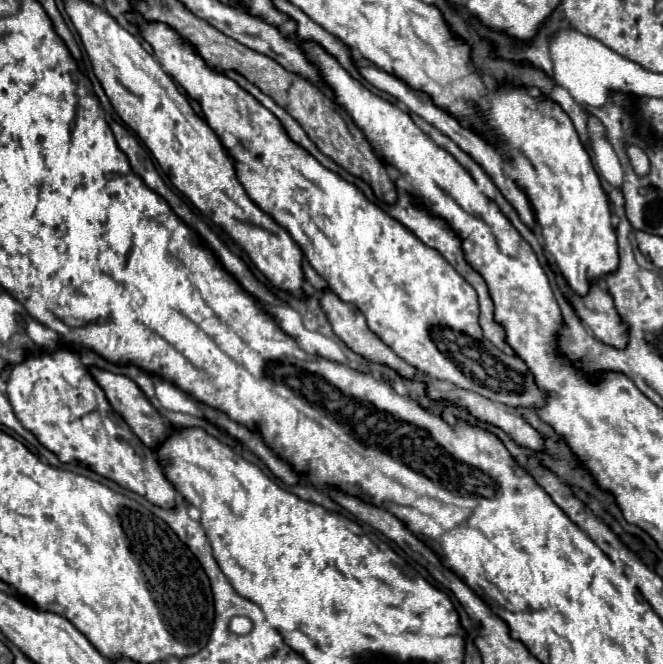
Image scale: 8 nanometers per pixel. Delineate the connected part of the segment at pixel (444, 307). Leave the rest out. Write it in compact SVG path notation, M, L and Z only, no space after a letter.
M130 12L128 20L140 24L140 34L154 48L154 56L158 58L162 68L188 92L190 98L200 102L208 126L218 134L222 144L234 156L238 180L250 200L262 212L272 216L276 224L288 230L288 234L306 254L312 268L328 282L332 292L340 296L340 300L360 308L360 312L368 320L368 328L390 350L394 350L402 360L434 380L444 380L458 388L478 392L484 398L500 402L508 408L522 406L528 410L540 410L546 404L548 396L552 394L544 392L536 384L530 368L520 360L520 356L504 354L484 340L480 324L476 324L476 316L480 316L480 308L476 308L476 292L472 292L472 286L444 260L444 256L440 256L440 252L424 246L400 222L390 218L376 204L368 202L354 184L326 170L304 148L294 144L270 110L258 104L236 82L208 68L206 62L194 52L194 48L182 42L178 32L158 22L144 22L136 12Z

